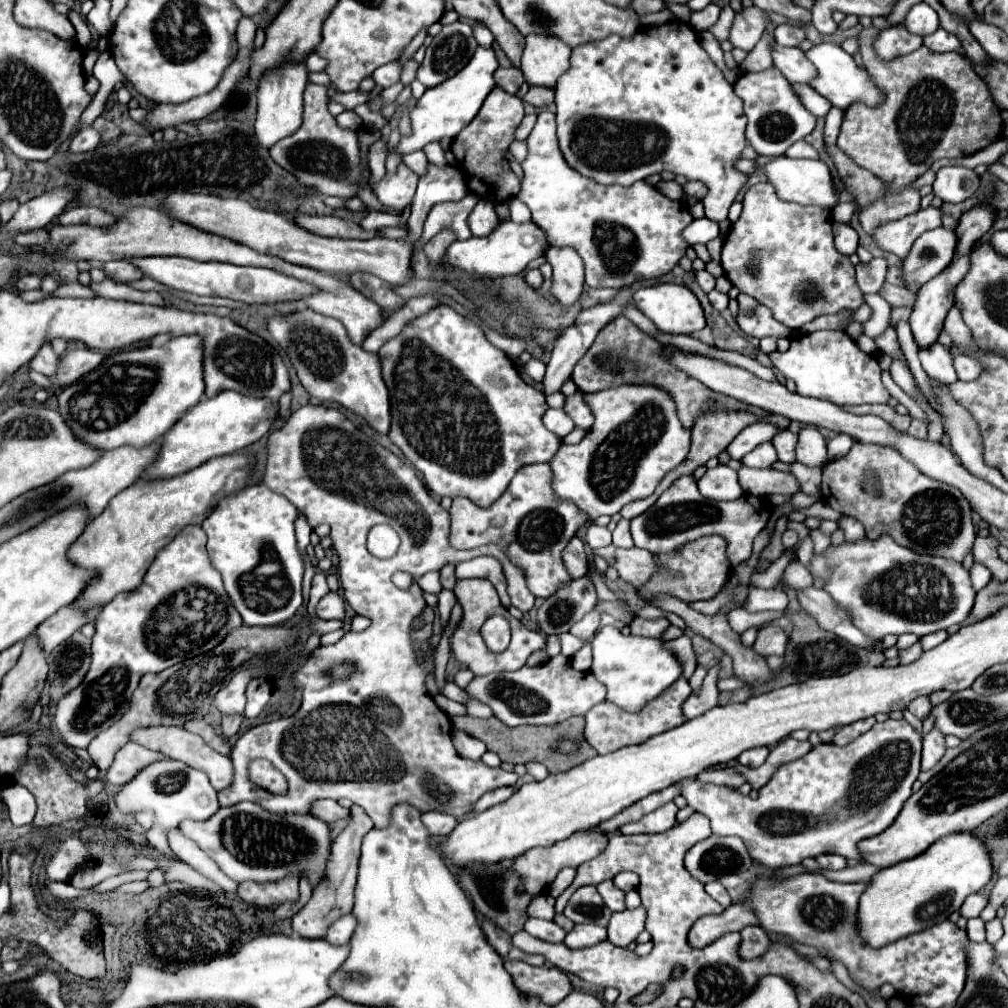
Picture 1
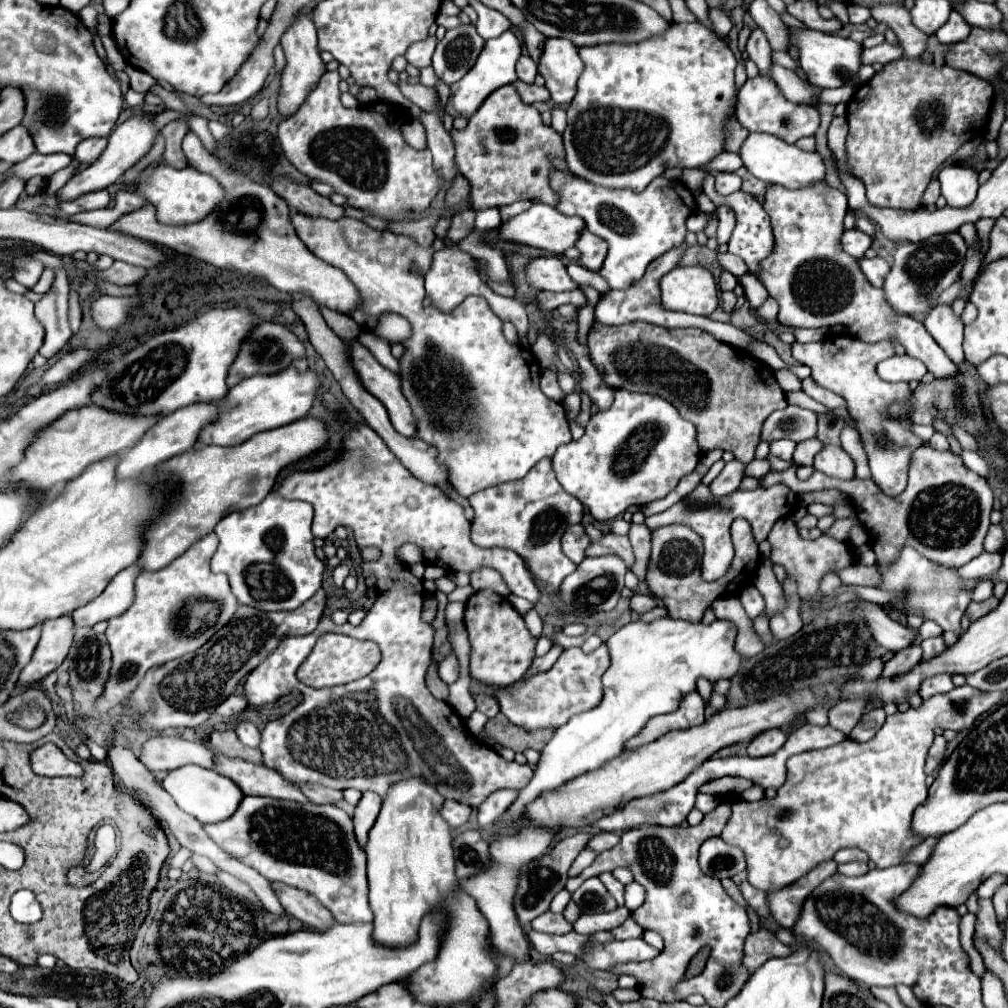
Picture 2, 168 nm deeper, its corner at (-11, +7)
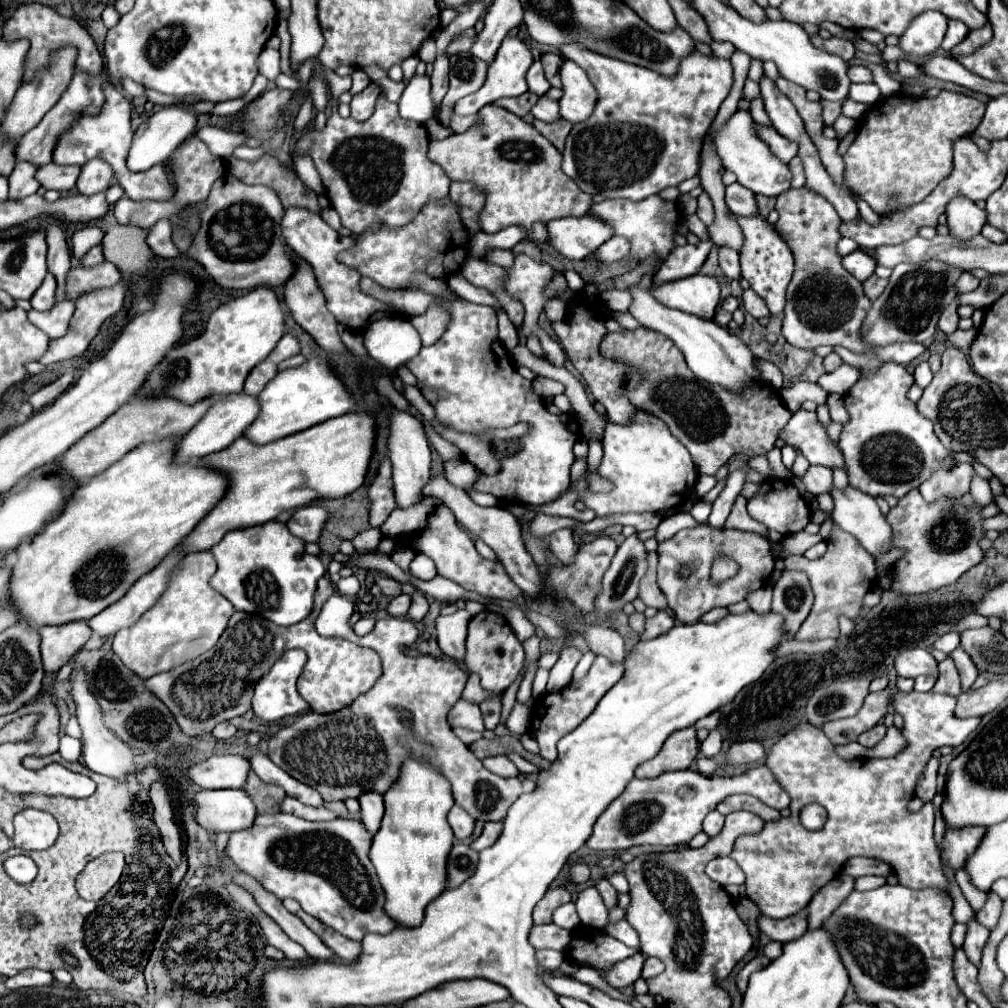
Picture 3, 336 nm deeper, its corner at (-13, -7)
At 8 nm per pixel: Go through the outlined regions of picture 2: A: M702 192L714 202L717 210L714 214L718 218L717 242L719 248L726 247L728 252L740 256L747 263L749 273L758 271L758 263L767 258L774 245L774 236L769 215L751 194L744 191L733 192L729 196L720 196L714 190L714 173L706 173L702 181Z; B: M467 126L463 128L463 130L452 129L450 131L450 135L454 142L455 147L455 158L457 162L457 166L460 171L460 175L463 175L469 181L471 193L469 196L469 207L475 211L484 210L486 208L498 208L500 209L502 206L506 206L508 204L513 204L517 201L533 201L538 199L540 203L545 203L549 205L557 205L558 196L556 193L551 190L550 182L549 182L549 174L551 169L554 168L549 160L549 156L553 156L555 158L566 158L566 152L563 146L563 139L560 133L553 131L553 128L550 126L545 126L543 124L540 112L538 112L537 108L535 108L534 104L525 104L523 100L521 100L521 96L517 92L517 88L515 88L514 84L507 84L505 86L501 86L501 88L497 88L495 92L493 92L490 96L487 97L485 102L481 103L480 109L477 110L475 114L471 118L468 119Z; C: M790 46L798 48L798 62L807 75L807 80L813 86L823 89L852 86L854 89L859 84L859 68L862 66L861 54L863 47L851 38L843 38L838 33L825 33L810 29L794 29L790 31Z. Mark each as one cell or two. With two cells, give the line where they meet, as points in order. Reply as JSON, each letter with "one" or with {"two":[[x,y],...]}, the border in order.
{"A":{"two":[[717,207],[719,205],[728,205],[734,211],[735,224],[726,246]]},"B":"one","C":"one"}

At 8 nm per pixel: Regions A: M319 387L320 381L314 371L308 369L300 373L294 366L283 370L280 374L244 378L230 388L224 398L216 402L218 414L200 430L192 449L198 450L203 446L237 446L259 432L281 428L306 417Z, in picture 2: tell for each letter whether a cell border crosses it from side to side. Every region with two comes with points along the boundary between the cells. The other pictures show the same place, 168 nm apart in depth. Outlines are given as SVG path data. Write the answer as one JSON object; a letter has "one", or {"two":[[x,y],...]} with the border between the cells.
{"A":"one"}

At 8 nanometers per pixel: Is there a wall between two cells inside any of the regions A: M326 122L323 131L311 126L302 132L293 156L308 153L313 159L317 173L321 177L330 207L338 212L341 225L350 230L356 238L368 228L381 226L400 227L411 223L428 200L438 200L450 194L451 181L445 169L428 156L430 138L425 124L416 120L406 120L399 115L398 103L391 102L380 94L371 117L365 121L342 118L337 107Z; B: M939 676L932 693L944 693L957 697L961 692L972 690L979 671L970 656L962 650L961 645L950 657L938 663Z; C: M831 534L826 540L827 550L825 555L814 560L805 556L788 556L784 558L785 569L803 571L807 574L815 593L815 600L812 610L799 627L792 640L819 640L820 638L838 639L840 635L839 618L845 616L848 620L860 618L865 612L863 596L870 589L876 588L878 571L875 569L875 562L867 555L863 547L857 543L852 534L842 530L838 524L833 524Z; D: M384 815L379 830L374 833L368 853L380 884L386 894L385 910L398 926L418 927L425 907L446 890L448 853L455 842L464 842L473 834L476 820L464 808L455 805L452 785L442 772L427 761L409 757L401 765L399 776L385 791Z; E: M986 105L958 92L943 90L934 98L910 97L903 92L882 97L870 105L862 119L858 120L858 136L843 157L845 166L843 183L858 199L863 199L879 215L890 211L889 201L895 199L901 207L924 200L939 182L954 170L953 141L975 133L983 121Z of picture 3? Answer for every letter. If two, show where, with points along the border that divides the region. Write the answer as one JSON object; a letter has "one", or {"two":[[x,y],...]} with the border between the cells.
{"A":"one","B":{"two":[[949,657],[956,668],[962,690]]},"C":"one","D":{"two":[[454,805],[447,812],[447,823],[453,832],[455,841]]},"E":"one"}

